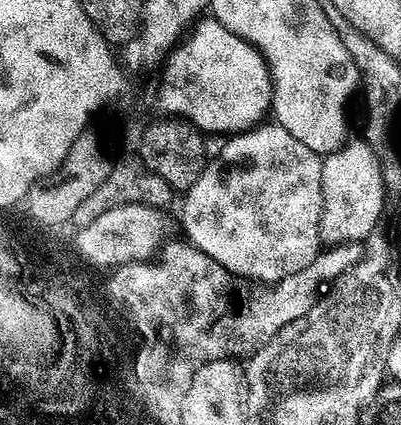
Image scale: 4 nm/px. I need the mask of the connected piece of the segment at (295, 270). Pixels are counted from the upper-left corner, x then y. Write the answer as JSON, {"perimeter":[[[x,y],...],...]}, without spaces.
{"perimeter":[[[262,122],[249,132],[228,137],[222,153],[210,159],[193,185],[184,189],[185,201],[181,204],[184,239],[245,282],[268,286],[278,284],[291,274],[299,274],[299,270],[311,266],[323,250],[320,232],[324,208],[321,163],[322,157],[275,122]]]}

